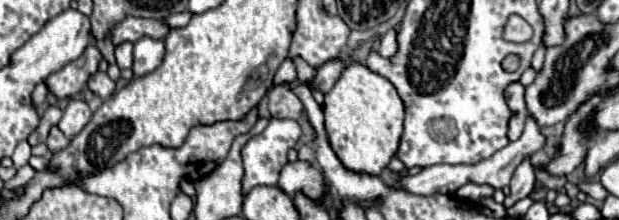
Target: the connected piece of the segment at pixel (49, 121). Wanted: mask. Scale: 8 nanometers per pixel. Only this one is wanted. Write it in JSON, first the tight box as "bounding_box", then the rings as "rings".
{"bounding_box":[36,106,62,142],"rings":[[[50,106],[50,108],[44,112],[44,116],[40,118],[40,126],[36,128],[36,132],[40,134],[40,142],[44,142],[44,140],[46,140],[48,130],[50,130],[54,124],[58,124],[60,116],[62,116],[62,110],[60,110],[58,106]]]}

